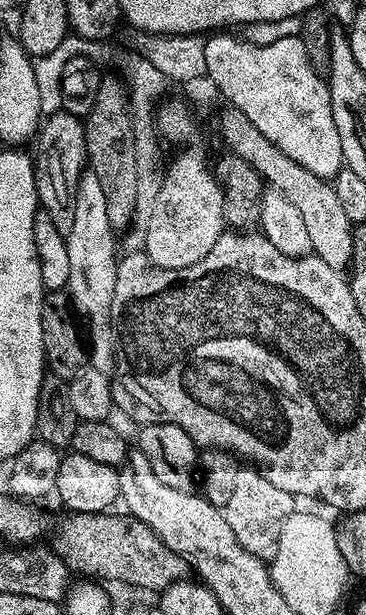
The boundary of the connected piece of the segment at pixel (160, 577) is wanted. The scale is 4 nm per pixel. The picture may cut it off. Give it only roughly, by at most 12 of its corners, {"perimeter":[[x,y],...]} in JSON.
{"perimeter":[[74,514],[55,549],[70,571],[160,592],[186,561],[139,519]]}

